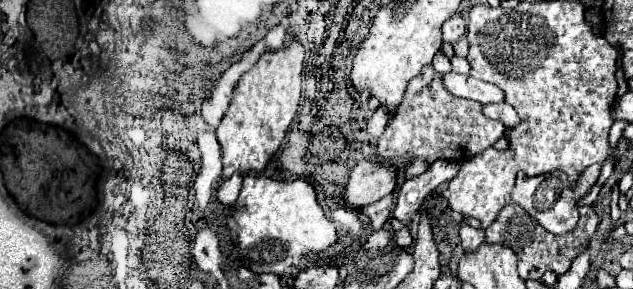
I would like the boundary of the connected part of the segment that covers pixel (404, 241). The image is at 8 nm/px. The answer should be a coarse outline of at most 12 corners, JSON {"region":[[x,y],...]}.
{"region":[[391,219],[393,243],[407,249],[413,241],[405,223]]}

